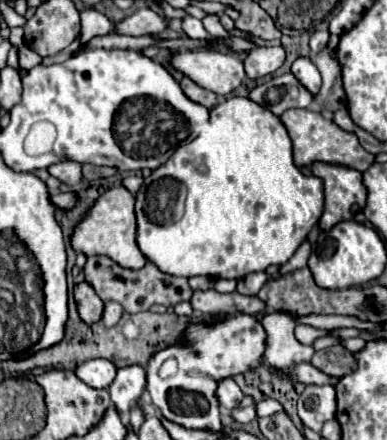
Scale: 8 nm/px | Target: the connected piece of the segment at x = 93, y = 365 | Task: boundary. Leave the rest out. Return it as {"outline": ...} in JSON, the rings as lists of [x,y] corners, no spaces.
{"outline":[[[89,359],[85,363],[77,363],[73,371],[83,383],[87,383],[95,389],[107,389],[111,385],[111,381],[115,379],[117,369],[107,359]]]}

